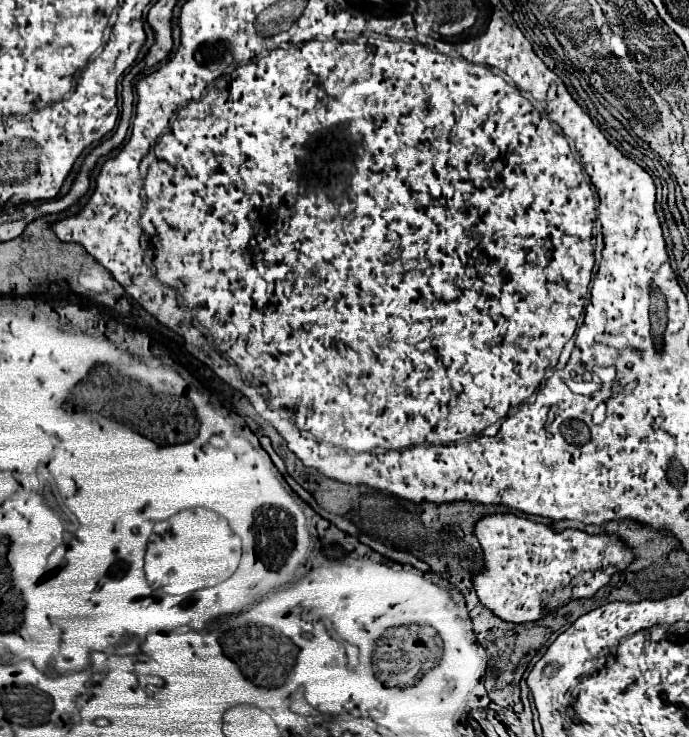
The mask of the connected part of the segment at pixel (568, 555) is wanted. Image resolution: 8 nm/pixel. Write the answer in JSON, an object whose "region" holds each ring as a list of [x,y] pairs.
{"region":[[[488,514],[488,516],[478,518],[478,522],[474,522],[474,536],[478,538],[480,548],[482,548],[482,558],[480,558],[482,570],[480,570],[480,572],[474,572],[474,574],[470,576],[470,578],[472,578],[472,584],[474,584],[474,590],[476,590],[476,596],[478,596],[480,604],[482,604],[484,608],[488,608],[494,616],[498,616],[498,618],[504,620],[504,622],[512,622],[512,624],[534,622],[534,620],[540,620],[540,618],[544,618],[546,614],[550,614],[550,612],[554,612],[554,610],[566,606],[566,604],[572,602],[572,600],[578,600],[578,598],[592,598],[602,586],[606,586],[606,584],[610,582],[610,578],[612,578],[614,572],[624,570],[624,568],[630,566],[630,562],[634,560],[634,552],[630,550],[630,546],[626,548],[626,546],[624,546],[626,542],[620,542],[620,538],[618,538],[616,534],[612,534],[612,536],[610,536],[610,534],[586,534],[586,532],[582,532],[582,530],[570,530],[570,528],[568,528],[568,530],[562,530],[562,532],[556,532],[556,530],[552,530],[552,528],[546,526],[546,524],[532,522],[532,520],[520,518],[520,516],[516,516],[516,514]]]}

